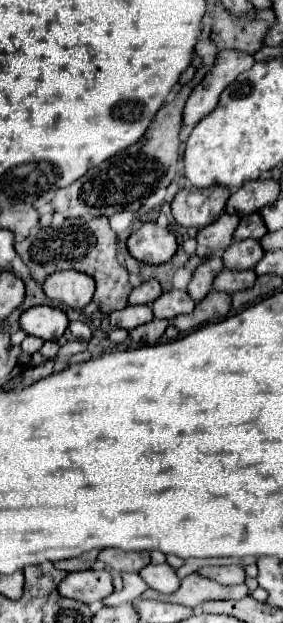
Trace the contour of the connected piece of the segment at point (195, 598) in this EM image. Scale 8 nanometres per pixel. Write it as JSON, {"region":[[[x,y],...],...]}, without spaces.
{"region":[[[192,573],[188,577],[182,579],[182,585],[176,593],[172,595],[162,595],[154,589],[148,589],[142,599],[156,599],[156,601],[166,601],[166,603],[180,603],[186,607],[198,607],[202,601],[208,599],[242,599],[248,595],[248,587],[242,585],[234,585],[234,587],[226,587],[220,585],[216,581],[210,579],[202,579],[200,575]]]}

